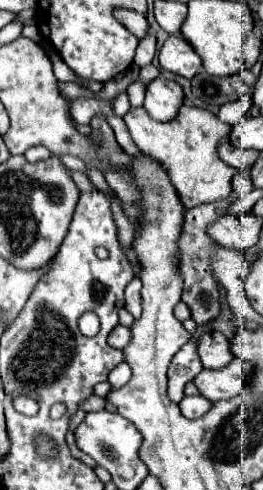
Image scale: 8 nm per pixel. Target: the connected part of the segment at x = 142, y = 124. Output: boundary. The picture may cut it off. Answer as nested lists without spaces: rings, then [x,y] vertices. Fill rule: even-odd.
[[[181,106],[175,120],[158,122],[149,116],[144,107],[131,107],[125,114],[125,124],[137,148],[141,152],[147,152],[149,156],[155,156],[161,164],[165,164],[171,182],[175,182],[175,188],[185,208],[223,200],[231,194],[237,170],[219,158],[217,146],[231,134],[233,126],[221,122],[209,110],[195,106],[193,108]]]

